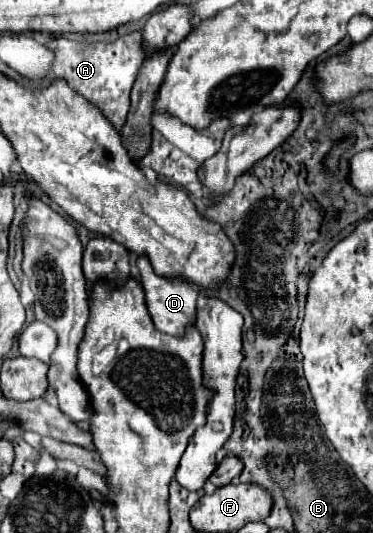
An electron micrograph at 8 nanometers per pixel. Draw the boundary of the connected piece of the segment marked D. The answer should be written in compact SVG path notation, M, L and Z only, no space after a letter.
M138 257L136 265L138 265L140 275L142 275L142 287L144 287L144 293L146 293L146 305L148 305L148 311L150 311L152 319L154 319L156 329L162 331L162 333L174 335L174 337L184 337L186 329L194 325L194 317L198 313L198 307L196 307L198 293L196 293L196 289L192 285L184 283L184 281L170 281L170 279L158 277L146 257Z

